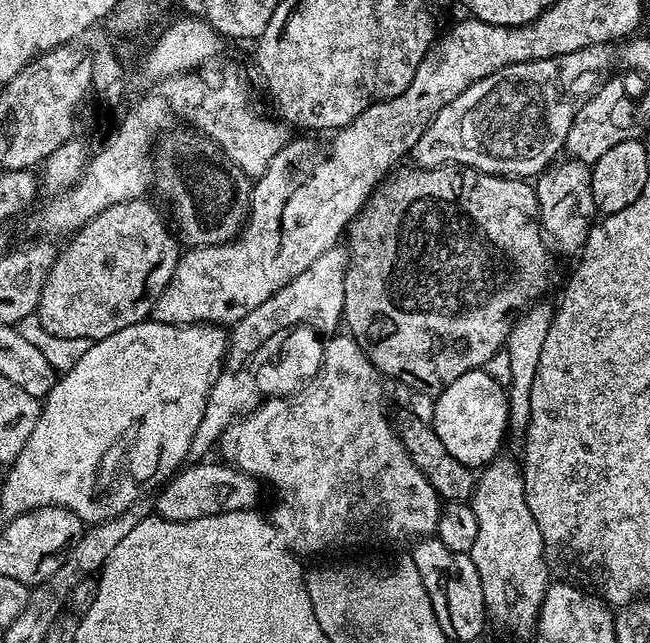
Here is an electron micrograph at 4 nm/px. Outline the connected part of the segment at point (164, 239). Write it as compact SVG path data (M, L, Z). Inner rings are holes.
M148 198L115 204L86 222L65 243L69 244L57 251L36 311L48 334L95 342L151 315L182 255L181 245L161 212Z

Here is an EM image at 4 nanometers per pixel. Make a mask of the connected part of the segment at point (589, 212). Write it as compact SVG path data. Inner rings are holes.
M575 158L566 160L542 172L535 181L534 191L541 231L553 249L557 253L577 255L584 247L598 207L591 190L591 167Z

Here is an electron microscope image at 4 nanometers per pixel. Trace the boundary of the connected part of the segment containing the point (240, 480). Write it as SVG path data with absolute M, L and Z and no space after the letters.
M194 462L192 466L183 467L161 487L162 492L154 500L157 515L168 521L192 521L220 513L253 511L258 506L261 481L224 462L204 463L208 462Z

